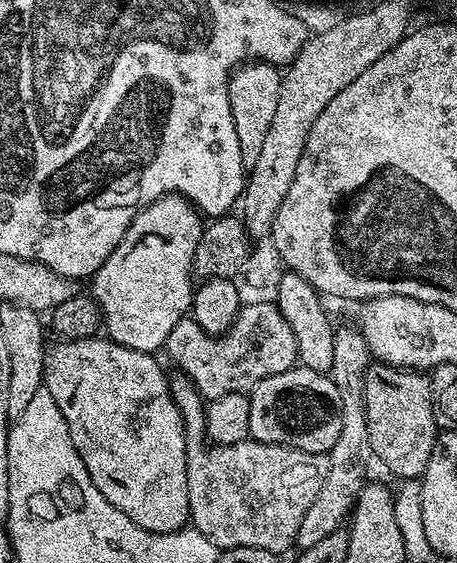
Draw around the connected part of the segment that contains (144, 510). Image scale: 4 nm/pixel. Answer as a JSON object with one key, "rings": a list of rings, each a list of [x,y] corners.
{"rings":[[[100,334],[83,336],[80,340],[61,339],[56,343],[60,344],[54,345],[53,348],[51,345],[44,354],[43,387],[50,394],[50,398],[54,398],[54,402],[58,402],[58,410],[62,410],[62,414],[66,418],[66,426],[70,430],[74,450],[78,450],[82,462],[86,466],[94,486],[98,486],[102,498],[106,498],[106,502],[110,502],[110,506],[122,510],[122,514],[126,514],[147,532],[176,532],[179,528],[185,527],[190,520],[188,515],[188,475],[186,474],[186,446],[188,443],[184,437],[184,419],[170,391],[169,377],[167,375],[164,377],[164,372],[160,369],[159,362],[156,361],[157,357],[151,352],[139,352],[130,350],[121,344],[115,344],[113,340]]]}

